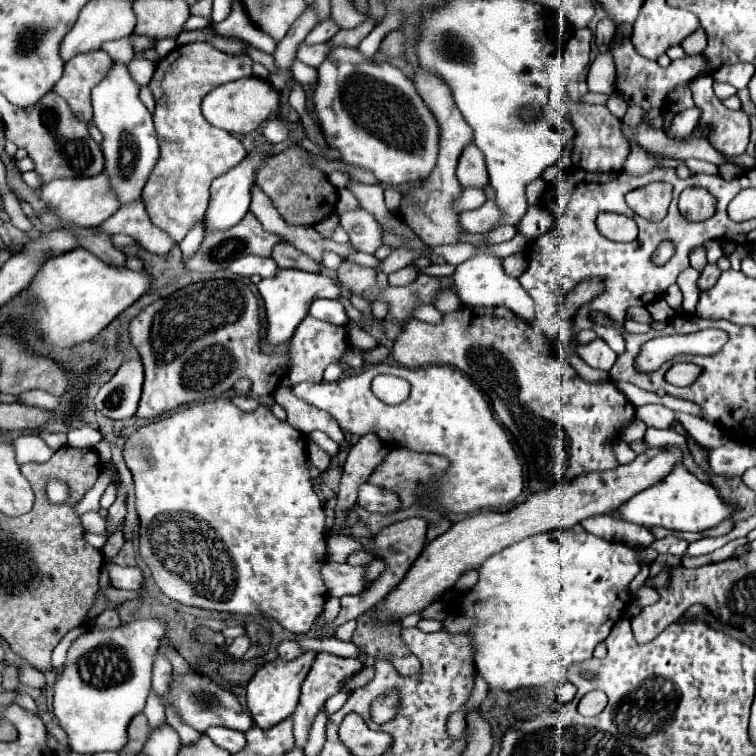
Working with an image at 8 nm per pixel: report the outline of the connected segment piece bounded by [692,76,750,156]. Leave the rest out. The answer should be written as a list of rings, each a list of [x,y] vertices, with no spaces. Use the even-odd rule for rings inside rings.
[[[704,76],[692,82],[694,104],[702,108],[700,124],[710,128],[708,142],[726,156],[740,156],[750,142],[750,120],[738,110],[732,112],[712,92],[712,78]]]

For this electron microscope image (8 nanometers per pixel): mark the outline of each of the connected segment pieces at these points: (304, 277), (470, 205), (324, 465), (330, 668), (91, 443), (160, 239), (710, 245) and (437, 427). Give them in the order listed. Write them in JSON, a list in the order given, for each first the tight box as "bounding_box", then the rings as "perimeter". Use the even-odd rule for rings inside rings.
[{"bounding_box":[258,270,342,346],"perimeter":[[[280,270],[278,276],[266,278],[258,282],[258,294],[264,300],[266,308],[266,342],[270,346],[280,346],[288,342],[296,330],[296,326],[306,318],[308,308],[318,298],[340,298],[342,290],[338,282],[326,274],[310,274],[310,272],[298,272],[298,270]]]},{"bounding_box":[452,188,486,212],"perimeter":[[[466,188],[460,192],[460,196],[452,202],[454,212],[466,212],[466,210],[476,210],[478,206],[482,206],[486,202],[484,190],[476,190],[476,188]]]},{"bounding_box":[308,440,330,472],"perimeter":[[[308,440],[308,460],[316,468],[320,468],[320,472],[326,472],[330,468],[330,456],[322,448],[318,448],[312,440]]]},{"bounding_box":[294,652,362,748],"perimeter":[[[318,652],[316,658],[314,658],[314,664],[302,684],[302,696],[300,696],[300,704],[294,712],[294,738],[296,738],[296,746],[304,748],[306,744],[306,738],[308,738],[308,728],[314,720],[314,716],[318,714],[318,710],[324,706],[324,702],[336,694],[340,688],[342,688],[342,682],[344,678],[350,678],[352,674],[360,672],[362,668],[362,662],[356,660],[356,658],[340,658],[340,656],[334,656],[334,654],[328,654],[328,652]]]},{"bounding_box":[68,428,102,448],"perimeter":[[[80,428],[80,430],[70,430],[68,432],[68,446],[74,448],[94,448],[102,440],[102,434],[94,428]]]},{"bounding_box":[100,198,174,256],"perimeter":[[[142,198],[120,206],[114,218],[108,218],[100,228],[108,234],[128,234],[136,242],[140,242],[142,248],[158,256],[168,254],[174,246],[174,240],[150,222]]]},{"bounding_box":[704,240,724,263],"perimeter":[[[708,240],[704,243],[704,247],[706,248],[708,263],[718,262],[722,258],[722,254],[724,254],[718,240]]]},{"bounding_box":[292,364,524,512],"perimeter":[[[374,364],[340,382],[302,382],[292,386],[292,394],[332,414],[342,430],[358,436],[372,432],[390,446],[446,456],[450,460],[450,468],[432,498],[450,512],[510,506],[524,488],[522,464],[508,440],[508,434],[496,420],[484,396],[460,370],[452,366],[426,366],[412,370]],[[378,374],[394,374],[408,380],[412,386],[410,398],[398,406],[388,406],[378,400],[370,390],[370,380]]]}]

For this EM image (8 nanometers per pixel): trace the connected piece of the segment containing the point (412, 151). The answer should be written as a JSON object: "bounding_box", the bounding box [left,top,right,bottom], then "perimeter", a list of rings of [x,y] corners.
{"bounding_box":[314,46,438,184],"perimeter":[[[334,46],[318,68],[318,84],[314,90],[314,110],[322,124],[326,142],[342,152],[342,160],[372,170],[382,184],[408,184],[426,178],[438,156],[438,124],[424,100],[418,96],[414,82],[390,62],[364,58],[356,48]]]}

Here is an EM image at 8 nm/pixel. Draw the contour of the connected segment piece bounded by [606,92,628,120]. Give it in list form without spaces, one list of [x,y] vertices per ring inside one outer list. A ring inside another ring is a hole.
[[[612,92],[612,96],[610,96],[610,100],[608,100],[608,110],[612,112],[612,116],[616,116],[618,120],[622,120],[624,118],[624,114],[626,114],[626,102],[622,100],[622,98],[618,98],[618,94],[616,92]]]

